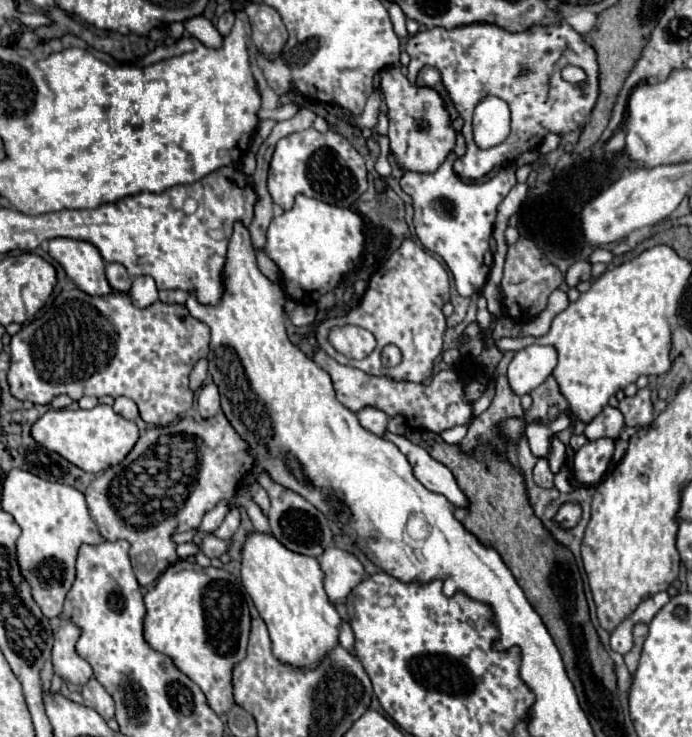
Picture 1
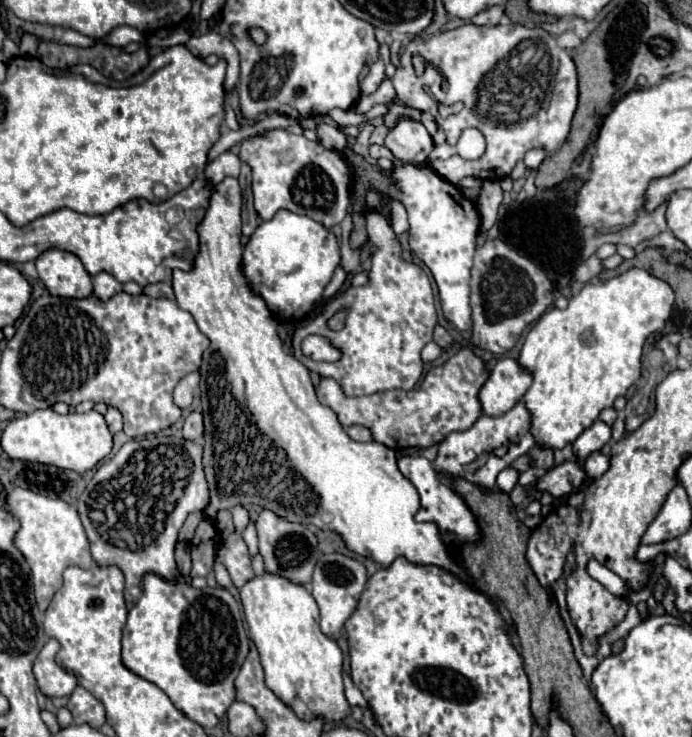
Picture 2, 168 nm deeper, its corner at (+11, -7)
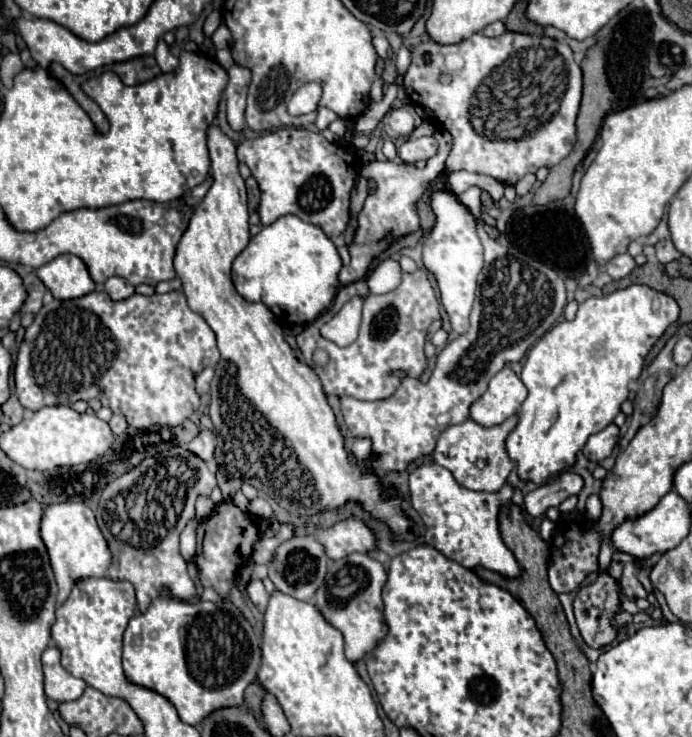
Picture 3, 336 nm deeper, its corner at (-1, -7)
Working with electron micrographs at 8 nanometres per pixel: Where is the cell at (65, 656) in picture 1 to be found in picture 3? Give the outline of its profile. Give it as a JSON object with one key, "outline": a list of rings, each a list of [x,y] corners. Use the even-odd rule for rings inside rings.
{"outline":[[[50,645],[42,653],[42,667],[44,667],[44,693],[48,699],[64,703],[74,701],[84,693],[86,683],[70,675],[60,665],[60,651],[54,645]]]}

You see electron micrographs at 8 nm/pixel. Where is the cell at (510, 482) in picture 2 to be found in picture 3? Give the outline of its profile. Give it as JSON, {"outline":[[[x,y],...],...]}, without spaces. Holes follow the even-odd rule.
{"outline":[[[424,463],[410,473],[410,503],[426,523],[424,541],[460,563],[464,569],[484,567],[500,573],[506,579],[520,577],[520,565],[504,545],[498,531],[498,509],[512,497],[512,487],[506,483],[496,493],[476,493],[460,487],[452,473],[440,465]]]}

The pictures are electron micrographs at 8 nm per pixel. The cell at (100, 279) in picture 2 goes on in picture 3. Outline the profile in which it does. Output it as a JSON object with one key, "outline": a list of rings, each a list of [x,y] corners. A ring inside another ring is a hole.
{"outline":[[[110,277],[104,283],[104,291],[110,295],[112,301],[122,301],[122,299],[134,295],[134,287],[128,281],[124,281],[122,277]]]}

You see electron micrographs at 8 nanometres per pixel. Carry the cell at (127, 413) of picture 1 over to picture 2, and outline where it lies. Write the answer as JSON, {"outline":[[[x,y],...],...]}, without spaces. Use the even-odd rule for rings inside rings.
{"outline":[[[108,407],[108,411],[106,411],[106,423],[108,423],[108,429],[112,431],[112,433],[118,433],[118,431],[122,431],[122,413],[118,411],[118,409],[112,409],[112,407]]]}

